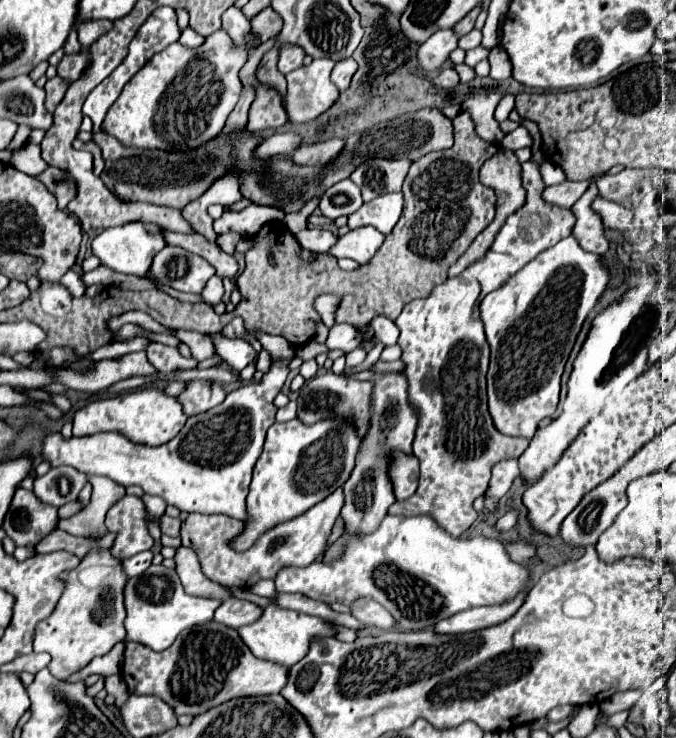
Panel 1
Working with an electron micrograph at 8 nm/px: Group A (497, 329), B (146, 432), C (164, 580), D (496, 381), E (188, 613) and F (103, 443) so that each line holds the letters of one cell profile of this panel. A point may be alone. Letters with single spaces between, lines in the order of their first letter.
A D
B
C E
F

